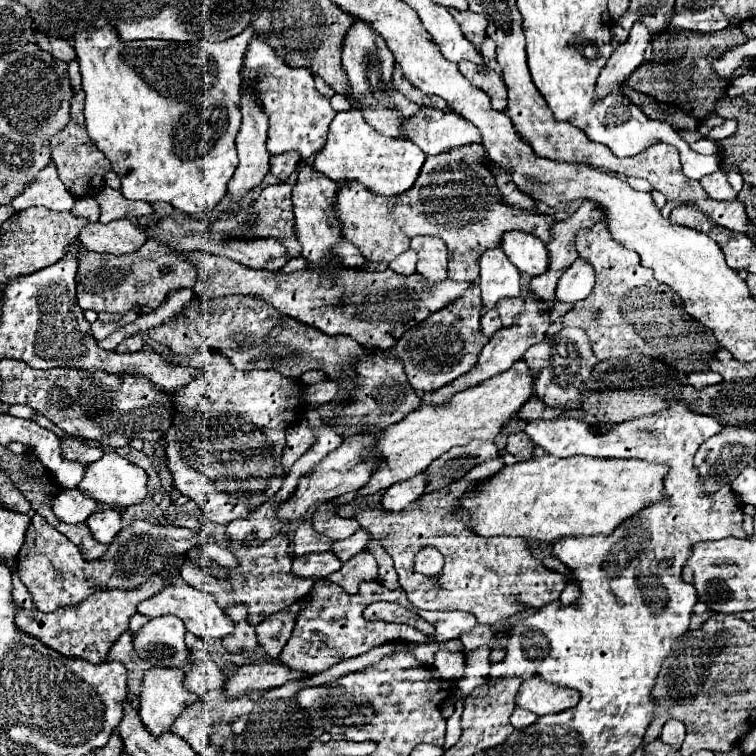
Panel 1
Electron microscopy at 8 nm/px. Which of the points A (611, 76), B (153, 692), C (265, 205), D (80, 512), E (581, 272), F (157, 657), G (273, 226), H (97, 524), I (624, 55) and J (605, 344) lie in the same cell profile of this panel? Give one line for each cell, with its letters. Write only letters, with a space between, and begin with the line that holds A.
A I
B
C G
D
E
F
H
J

